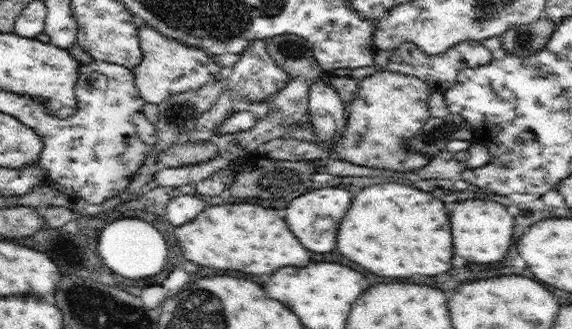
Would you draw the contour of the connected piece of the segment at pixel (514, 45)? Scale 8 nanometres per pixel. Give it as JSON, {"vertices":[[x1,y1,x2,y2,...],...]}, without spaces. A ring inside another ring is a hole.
{"vertices":[[542,16,534,23,521,25,506,30,502,36,502,48,507,53,515,53,520,57,528,57,547,44,548,38,555,30,552,20]]}

